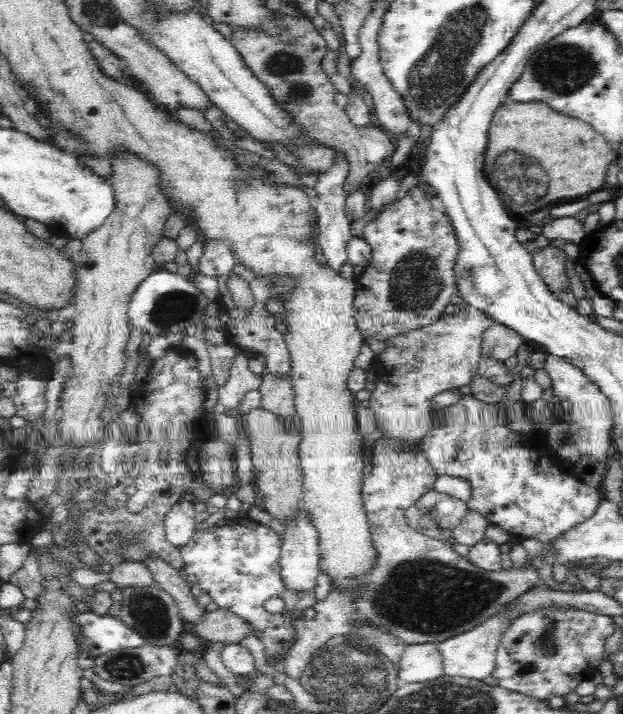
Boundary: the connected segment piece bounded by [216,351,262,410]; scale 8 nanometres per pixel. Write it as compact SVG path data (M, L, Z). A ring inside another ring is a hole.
M238 351L230 366L228 382L216 390L219 394L219 409L238 410L246 392L260 390L262 375L256 375L248 370L248 360L247 354Z

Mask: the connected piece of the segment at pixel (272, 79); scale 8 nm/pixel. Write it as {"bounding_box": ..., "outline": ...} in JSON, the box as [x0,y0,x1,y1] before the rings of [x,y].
{"bounding_box":[230,16,397,196],"outline":[[[288,16],[284,20],[288,24],[288,32],[280,38],[280,42],[276,38],[264,38],[268,35],[258,30],[236,27],[231,27],[234,37],[230,42],[252,73],[268,87],[278,107],[292,115],[310,140],[337,147],[346,156],[349,173],[343,184],[344,196],[350,196],[358,190],[367,191],[370,174],[394,154],[397,148],[395,138],[382,130],[375,120],[362,128],[356,128],[350,123],[345,107],[341,108],[334,103],[334,94],[337,92],[334,85],[328,82],[325,74],[320,74],[320,58],[326,54],[327,48],[324,38],[316,34],[310,22],[292,20]]]}

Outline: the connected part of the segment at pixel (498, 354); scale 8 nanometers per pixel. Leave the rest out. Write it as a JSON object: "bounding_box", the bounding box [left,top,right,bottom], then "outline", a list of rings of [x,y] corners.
{"bounding_box":[481,321,526,361],"outline":[[[494,321],[483,334],[481,344],[482,357],[501,361],[518,353],[518,348],[526,341],[514,330]]]}

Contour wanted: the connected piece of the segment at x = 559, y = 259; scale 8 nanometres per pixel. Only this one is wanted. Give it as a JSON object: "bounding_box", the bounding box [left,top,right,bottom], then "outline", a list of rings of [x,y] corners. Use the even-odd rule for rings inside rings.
{"bounding_box":[532,247,567,297],"outline":[[[557,247],[542,248],[540,252],[532,254],[532,265],[536,273],[551,289],[551,293],[557,297],[558,290],[567,284],[566,262],[563,253]]]}

